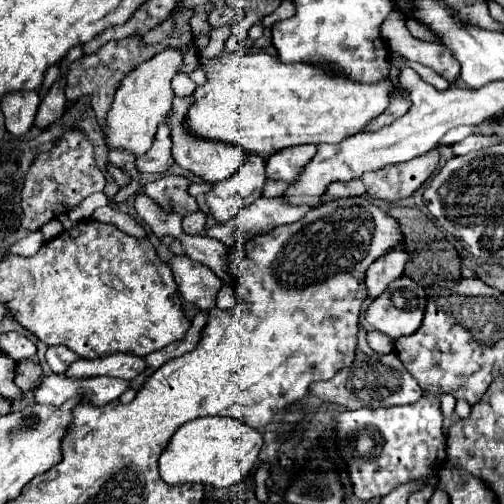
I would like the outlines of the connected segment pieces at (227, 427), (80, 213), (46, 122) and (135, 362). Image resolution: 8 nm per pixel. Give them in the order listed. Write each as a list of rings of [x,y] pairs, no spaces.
[[[206,416],[186,422],[172,436],[168,448],[160,456],[160,476],[168,484],[186,484],[186,482],[202,482],[204,486],[228,488],[248,476],[258,460],[258,452],[262,448],[262,434],[236,420],[224,416]]]
[[[98,192],[98,194],[86,196],[86,198],[78,204],[78,208],[76,208],[76,210],[68,212],[68,218],[70,218],[72,222],[86,220],[86,218],[90,218],[90,216],[92,216],[92,212],[94,212],[96,208],[100,208],[100,206],[108,206],[108,204],[110,204],[110,200],[108,200],[108,196],[106,196],[104,192]]]
[[[60,78],[56,80],[48,94],[40,100],[40,106],[38,106],[38,112],[36,112],[36,126],[50,126],[52,122],[60,120],[64,110],[66,110],[66,96],[64,96],[64,86],[66,86],[66,80]]]
[[[110,354],[102,360],[76,360],[68,368],[68,376],[72,378],[92,378],[92,376],[112,376],[112,378],[124,378],[134,380],[138,374],[146,370],[146,362],[140,356],[134,354]]]

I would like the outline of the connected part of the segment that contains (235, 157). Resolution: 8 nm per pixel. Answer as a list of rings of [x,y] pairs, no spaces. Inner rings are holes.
[[[174,96],[172,100],[172,122],[170,122],[170,132],[172,132],[172,142],[174,142],[172,156],[178,166],[196,174],[204,182],[216,184],[220,180],[226,180],[234,172],[234,168],[240,168],[240,164],[244,162],[244,152],[236,144],[206,140],[206,138],[198,138],[192,132],[188,132],[190,128],[186,124],[186,114],[192,108],[192,104],[194,104],[192,96]]]

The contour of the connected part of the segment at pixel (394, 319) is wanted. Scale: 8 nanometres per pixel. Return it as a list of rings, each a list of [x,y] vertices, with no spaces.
[[[400,276],[394,282],[390,282],[388,288],[376,300],[372,300],[368,304],[368,308],[366,308],[366,320],[376,330],[380,330],[382,334],[390,336],[392,340],[396,340],[400,336],[410,336],[422,324],[422,318],[424,318],[424,312],[426,312],[426,302],[428,302],[426,290],[418,282],[414,282],[412,278]]]

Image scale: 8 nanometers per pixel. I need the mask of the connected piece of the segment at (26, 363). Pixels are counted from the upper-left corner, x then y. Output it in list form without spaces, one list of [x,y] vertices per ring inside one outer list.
[[[22,360],[16,364],[16,378],[14,378],[14,384],[20,388],[20,390],[34,390],[36,384],[40,382],[40,364],[36,362],[30,362],[30,360]]]

